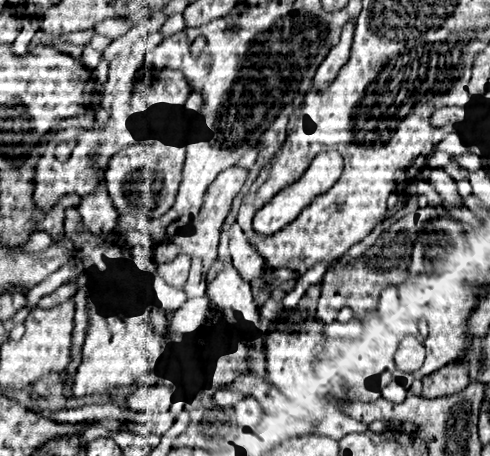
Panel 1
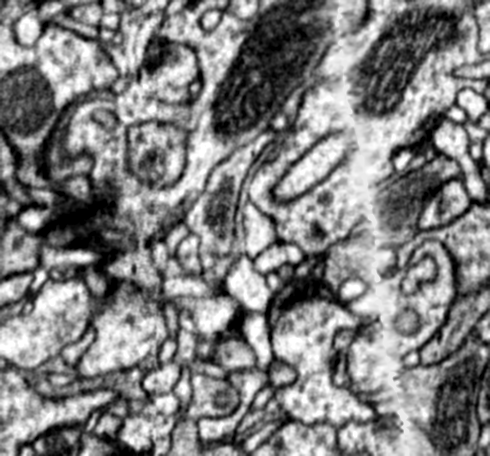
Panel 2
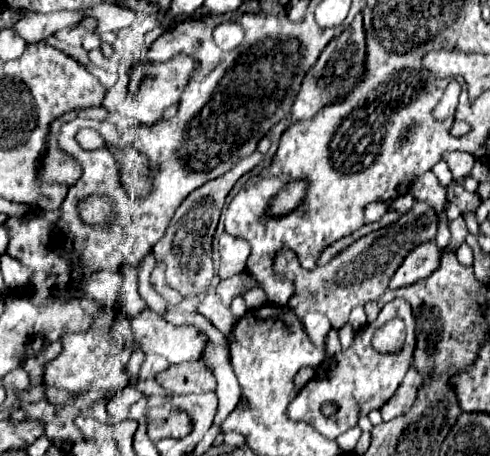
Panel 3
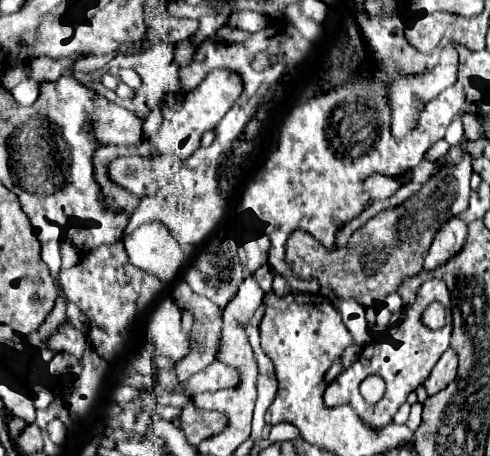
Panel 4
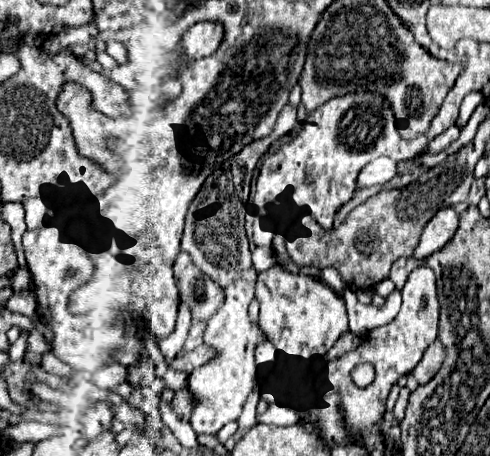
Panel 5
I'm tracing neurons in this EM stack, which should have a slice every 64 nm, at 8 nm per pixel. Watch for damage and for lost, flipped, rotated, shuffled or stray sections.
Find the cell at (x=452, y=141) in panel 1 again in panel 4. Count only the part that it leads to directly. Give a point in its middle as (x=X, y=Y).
(x=473, y=125)

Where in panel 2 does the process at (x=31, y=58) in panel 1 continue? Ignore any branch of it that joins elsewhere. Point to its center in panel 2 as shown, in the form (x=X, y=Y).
(x=25, y=89)

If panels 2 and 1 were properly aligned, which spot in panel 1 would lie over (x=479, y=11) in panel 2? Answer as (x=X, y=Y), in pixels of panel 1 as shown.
(x=470, y=51)

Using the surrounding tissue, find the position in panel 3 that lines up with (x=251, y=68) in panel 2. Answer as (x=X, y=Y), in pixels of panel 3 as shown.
(x=232, y=97)

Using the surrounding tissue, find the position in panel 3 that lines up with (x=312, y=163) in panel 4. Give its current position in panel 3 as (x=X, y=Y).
(x=305, y=177)

